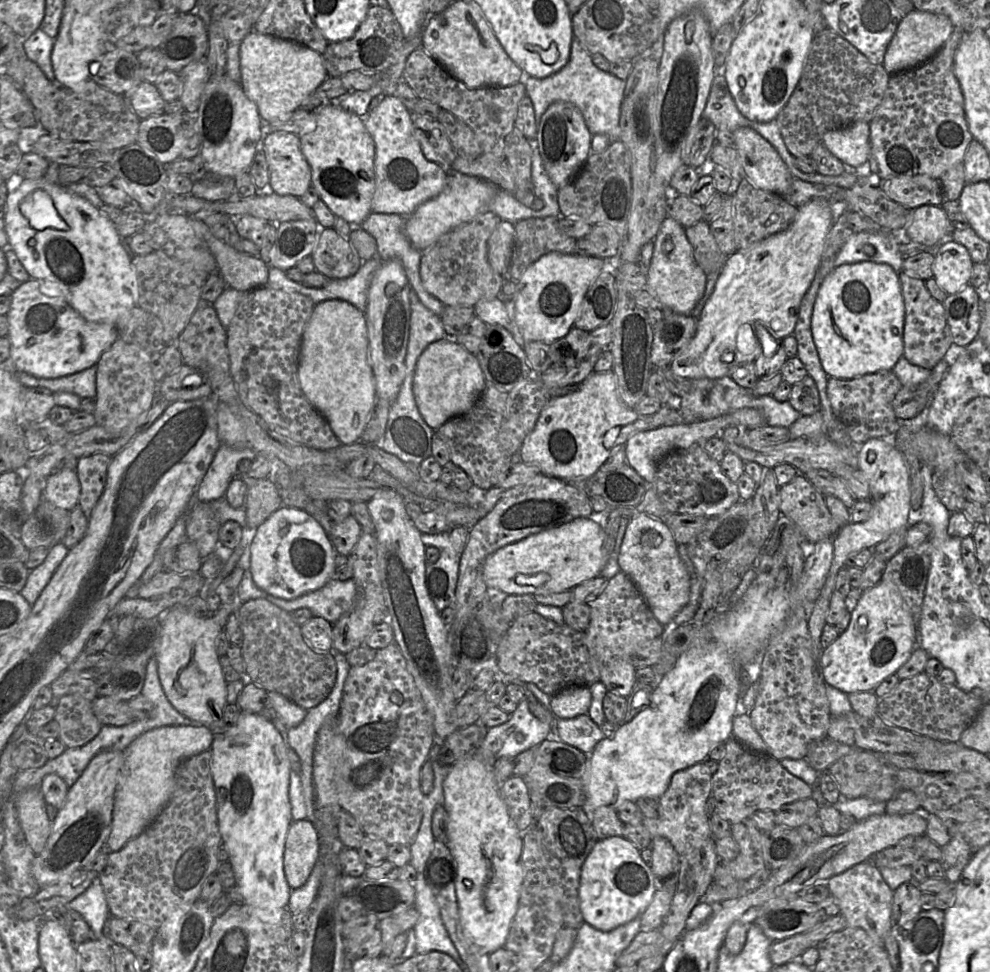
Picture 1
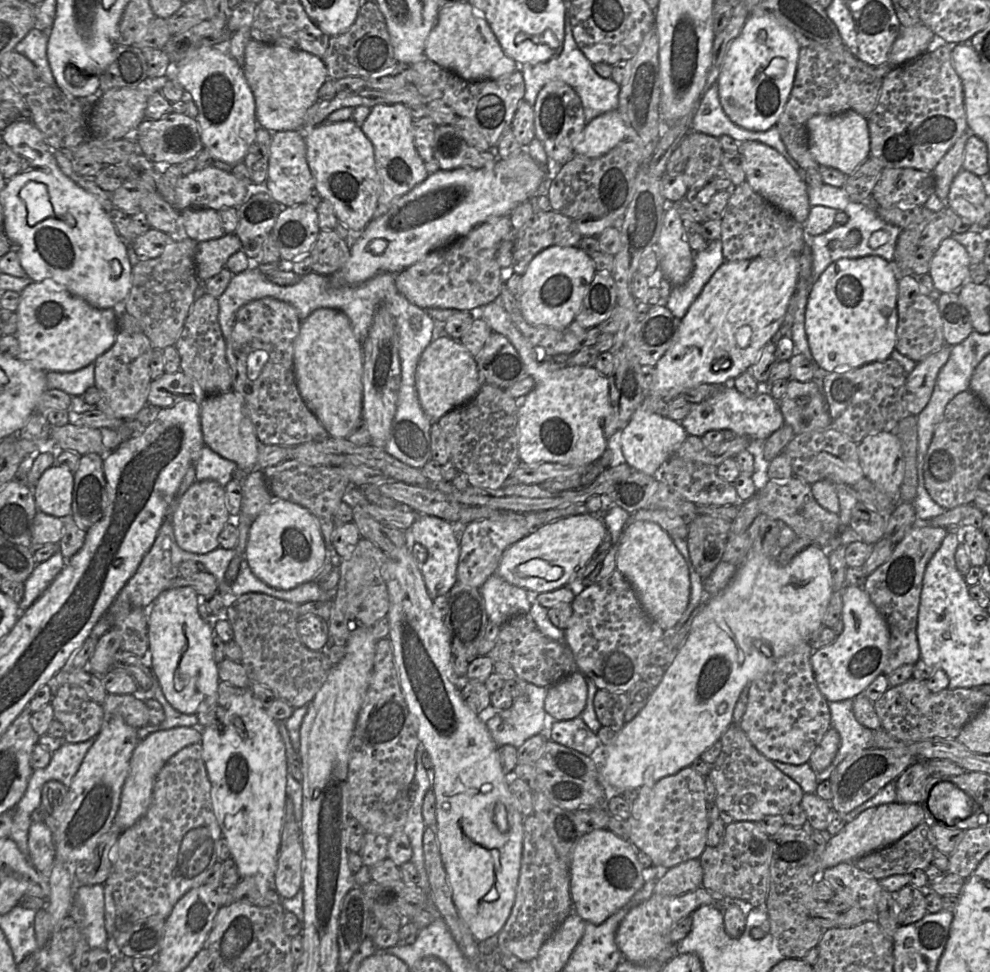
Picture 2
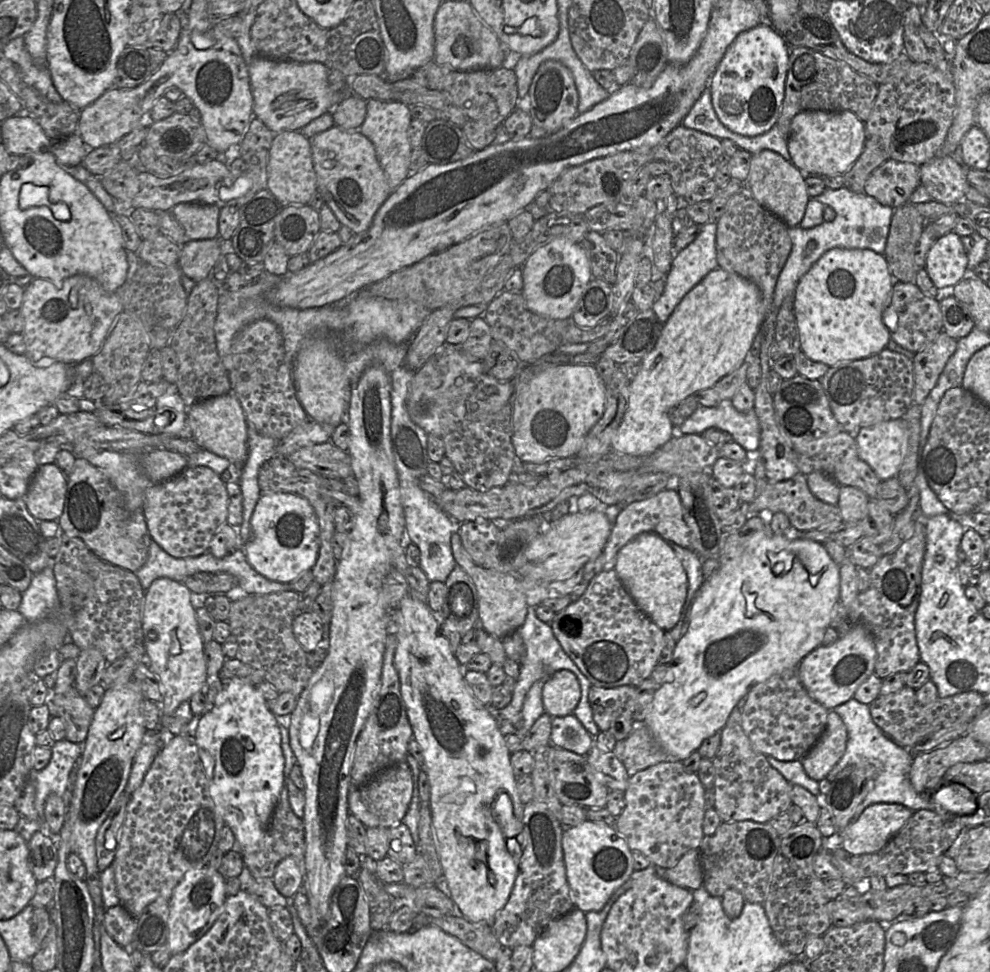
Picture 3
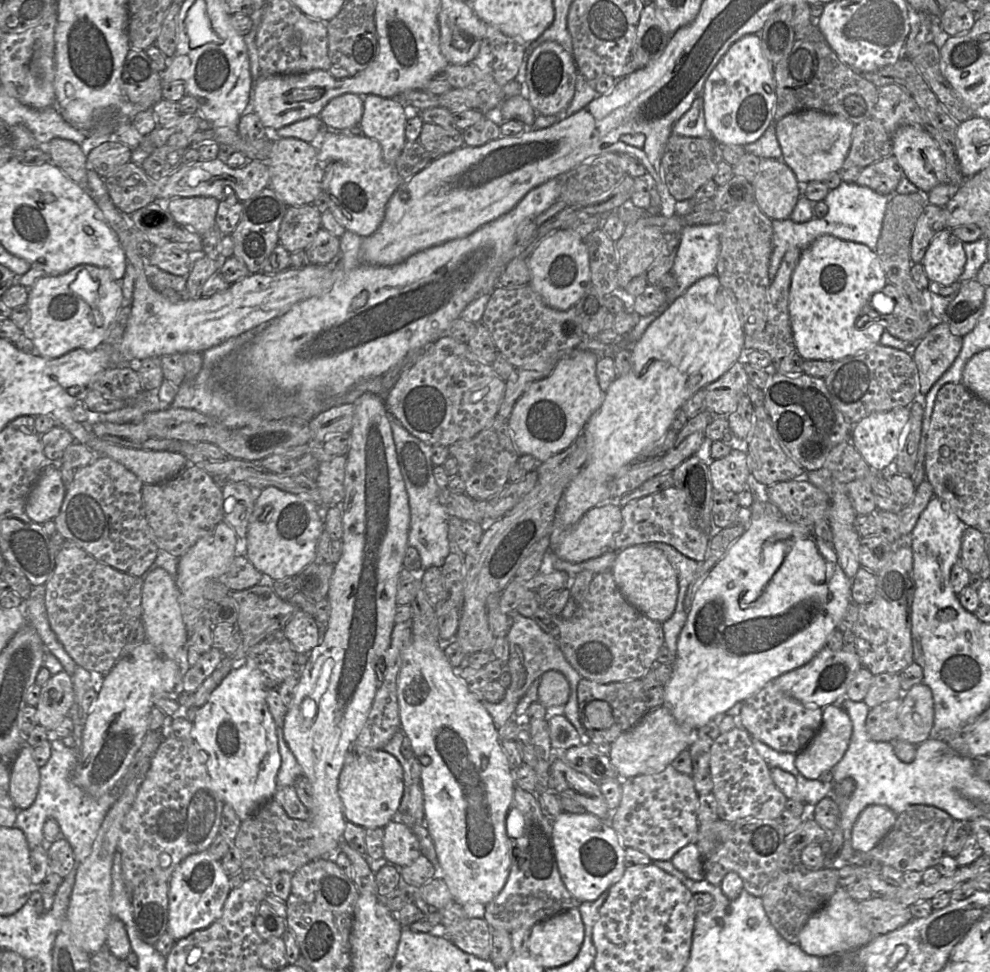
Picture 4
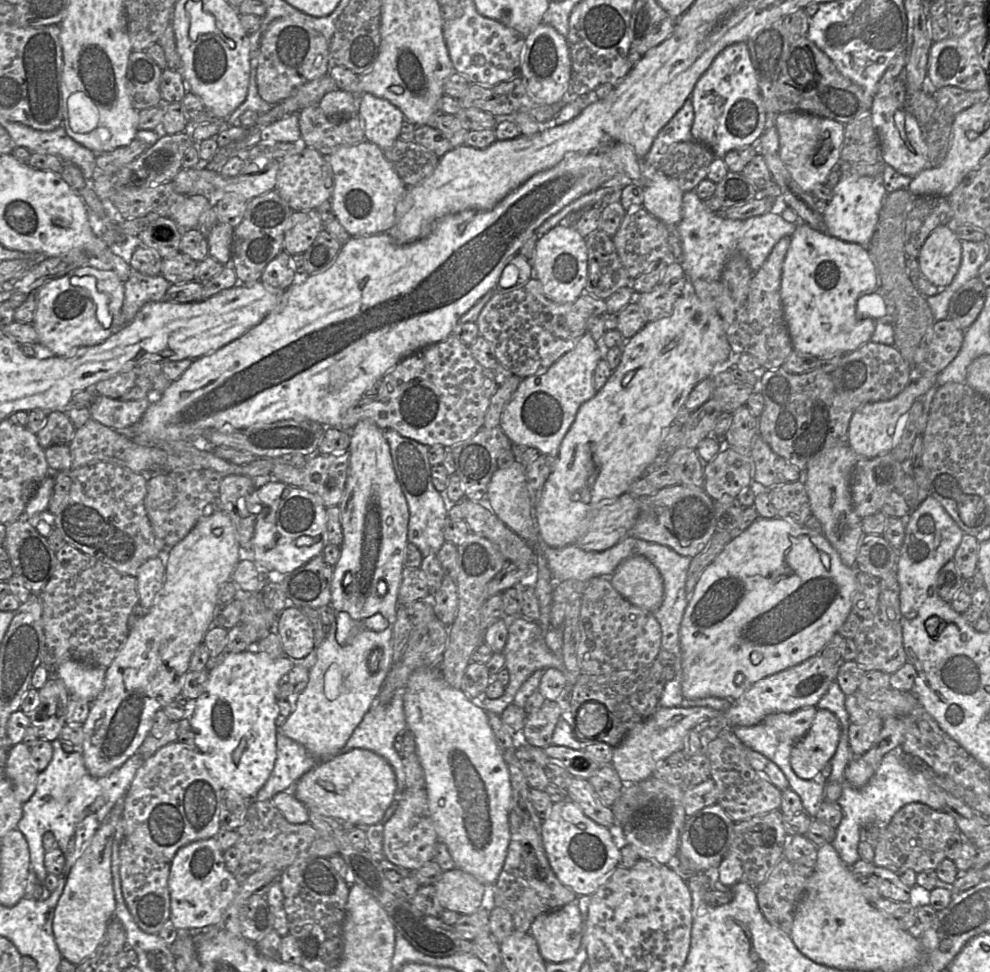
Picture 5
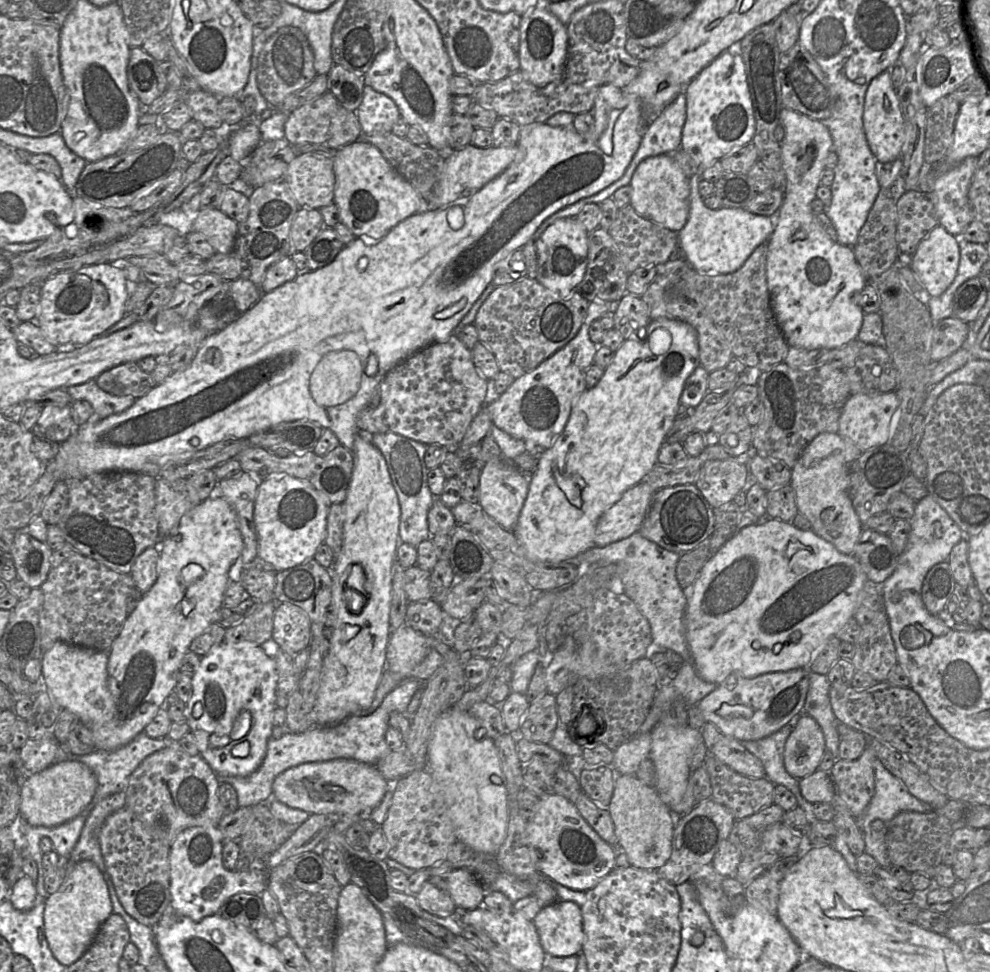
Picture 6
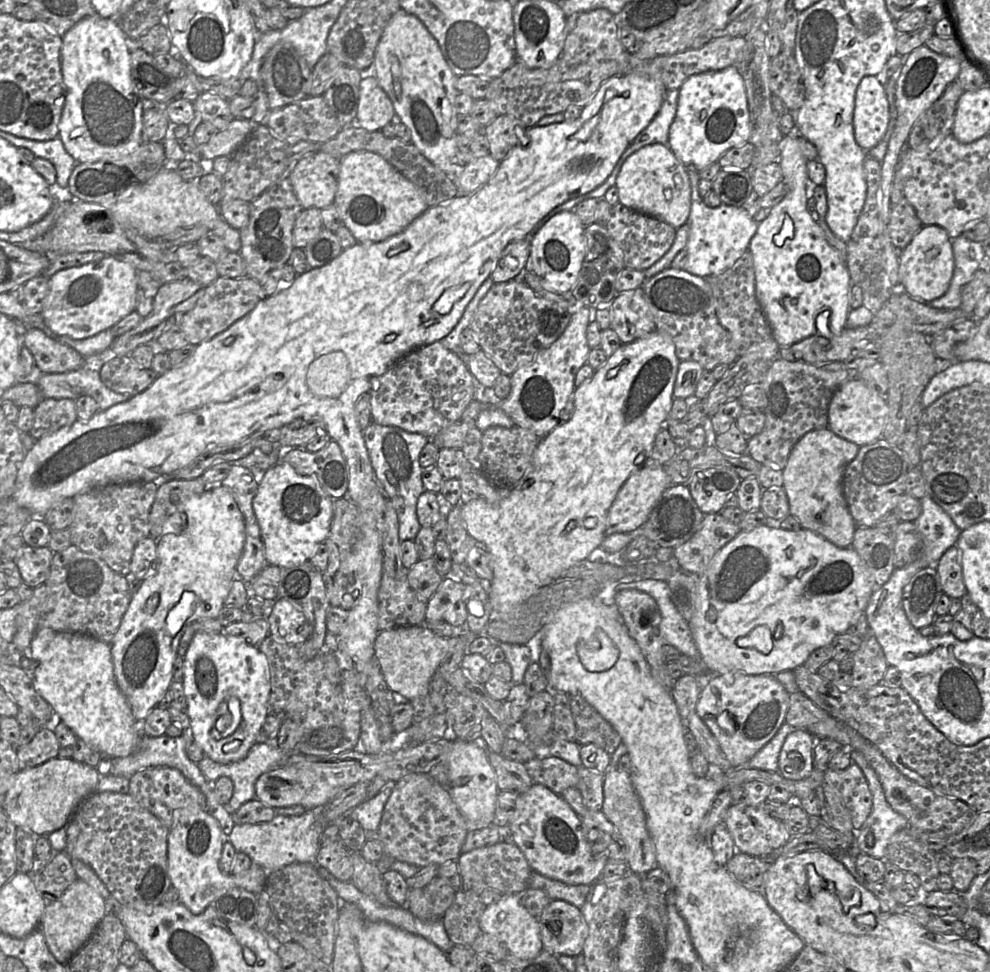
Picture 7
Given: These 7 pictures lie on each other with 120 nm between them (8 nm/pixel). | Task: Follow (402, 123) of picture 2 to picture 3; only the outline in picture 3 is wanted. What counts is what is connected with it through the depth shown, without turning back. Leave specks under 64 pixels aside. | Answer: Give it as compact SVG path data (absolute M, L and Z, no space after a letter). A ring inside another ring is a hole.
M378 99L367 101L366 117L359 131L374 145L378 160L391 187L391 192L409 175L412 147L409 141L408 129L412 119L410 106L402 102Z

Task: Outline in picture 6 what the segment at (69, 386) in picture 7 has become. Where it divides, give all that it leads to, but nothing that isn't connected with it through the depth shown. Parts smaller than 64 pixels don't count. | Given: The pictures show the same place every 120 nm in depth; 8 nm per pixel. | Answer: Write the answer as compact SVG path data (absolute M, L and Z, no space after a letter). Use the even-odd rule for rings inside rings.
M95 379L70 386L66 390L74 401L88 401L94 409L95 418L98 420L121 413L136 401L133 396L115 396L102 390Z

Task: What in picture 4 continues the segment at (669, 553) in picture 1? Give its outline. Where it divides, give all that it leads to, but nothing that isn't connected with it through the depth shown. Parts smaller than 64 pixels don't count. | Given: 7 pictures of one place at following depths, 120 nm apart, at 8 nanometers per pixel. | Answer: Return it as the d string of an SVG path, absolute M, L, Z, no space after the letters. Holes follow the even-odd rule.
M652 544L626 547L617 553L611 572L625 599L649 619L663 623L672 616L678 597L678 580L660 549Z

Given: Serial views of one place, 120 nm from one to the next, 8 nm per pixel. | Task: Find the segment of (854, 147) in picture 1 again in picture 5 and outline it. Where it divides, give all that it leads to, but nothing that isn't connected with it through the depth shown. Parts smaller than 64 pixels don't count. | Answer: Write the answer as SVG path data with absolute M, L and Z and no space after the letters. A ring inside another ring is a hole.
M783 112L776 118L779 137L779 155L792 179L805 192L810 193L816 185L823 184L829 172L839 164L844 140L845 125L835 120L803 112Z

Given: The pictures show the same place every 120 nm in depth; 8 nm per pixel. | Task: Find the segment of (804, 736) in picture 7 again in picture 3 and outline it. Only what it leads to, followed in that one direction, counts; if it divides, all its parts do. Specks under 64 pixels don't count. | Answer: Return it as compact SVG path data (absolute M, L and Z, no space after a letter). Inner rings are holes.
M828 711L826 727L811 750L801 759L806 774L813 780L826 778L846 750L847 729L840 716Z

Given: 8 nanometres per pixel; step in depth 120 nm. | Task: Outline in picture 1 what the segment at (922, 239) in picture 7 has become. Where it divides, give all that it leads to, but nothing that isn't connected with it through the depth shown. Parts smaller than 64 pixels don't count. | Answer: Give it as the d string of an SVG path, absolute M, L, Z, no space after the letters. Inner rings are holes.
M949 238L935 248L933 277L946 294L956 294L970 285L973 265L968 249Z

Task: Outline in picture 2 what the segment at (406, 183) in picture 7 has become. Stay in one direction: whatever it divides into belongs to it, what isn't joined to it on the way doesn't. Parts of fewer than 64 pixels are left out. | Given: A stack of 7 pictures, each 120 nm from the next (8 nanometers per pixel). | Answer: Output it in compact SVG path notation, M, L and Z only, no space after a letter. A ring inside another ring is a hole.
M352 119L324 122L305 132L306 157L314 177L314 188L333 207L339 222L352 233L360 233L374 219L380 196L380 178L376 169L375 150Z

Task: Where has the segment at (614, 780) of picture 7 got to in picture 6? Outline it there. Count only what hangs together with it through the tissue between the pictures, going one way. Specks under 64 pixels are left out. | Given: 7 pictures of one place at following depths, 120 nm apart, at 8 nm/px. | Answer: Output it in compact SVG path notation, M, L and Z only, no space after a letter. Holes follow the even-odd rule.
M618 775L608 811L618 845L626 854L630 866L658 870L667 862L672 851L676 815L661 800L656 788L650 788L636 775Z

